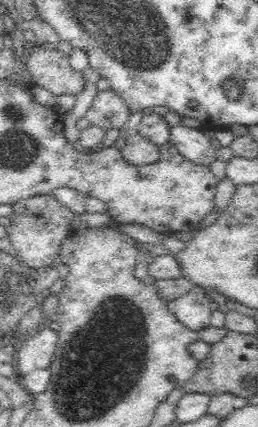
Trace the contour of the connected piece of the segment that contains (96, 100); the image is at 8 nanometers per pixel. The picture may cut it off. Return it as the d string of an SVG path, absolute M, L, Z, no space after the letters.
M112 90L98 92L93 98L91 107L85 113L91 126L108 129L120 129L132 111L124 103L124 100Z

